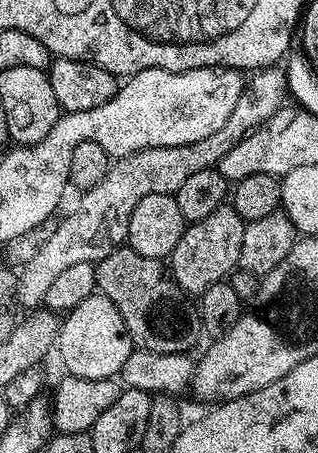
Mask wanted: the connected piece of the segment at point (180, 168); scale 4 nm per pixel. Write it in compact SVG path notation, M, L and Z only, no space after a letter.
M275 64L272 66L263 66L261 70L253 71L249 75L248 81L243 85L242 95L240 100L236 100L236 108L232 108L232 116L228 116L228 121L224 123L224 128L220 128L220 132L212 132L212 136L204 136L204 140L200 140L196 144L180 144L179 146L165 146L164 148L148 148L147 150L141 150L135 154L129 154L126 158L120 158L114 161L111 161L108 172L104 176L104 180L100 180L100 184L96 184L90 190L85 191L81 195L82 198L78 202L78 207L67 216L66 219L61 223L60 221L55 225L52 236L48 236L48 241L44 243L42 247L36 252L36 256L32 256L32 260L28 260L28 264L24 264L17 271L18 275L18 300L23 307L26 308L38 308L42 306L42 301L44 300L45 294L48 292L48 287L54 283L57 278L62 275L65 270L69 268L72 264L84 264L85 262L93 262L95 264L102 262L108 257L108 255L117 247L123 245L126 242L126 237L128 236L128 220L132 220L132 212L136 208L136 204L140 204L140 200L144 200L144 196L152 196L153 194L175 194L178 189L184 183L195 174L195 172L204 172L204 168L209 166L217 167L217 164L220 160L224 160L224 156L228 156L228 152L232 152L232 148L236 148L242 140L244 140L249 134L253 133L254 130L257 130L259 126L264 125L264 123L272 117L272 115L277 111L281 110L284 103L287 101L288 91L286 83L286 72L281 65Z

